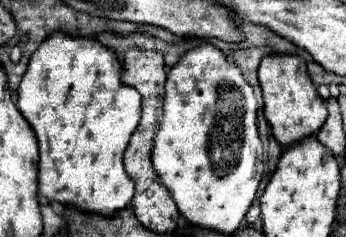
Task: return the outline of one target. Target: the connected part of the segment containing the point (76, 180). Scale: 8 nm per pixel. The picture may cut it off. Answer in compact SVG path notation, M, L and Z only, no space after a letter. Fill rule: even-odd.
M58 31L46 37L46 41L42 41L32 53L28 69L16 91L16 107L38 137L38 191L48 201L74 205L80 211L100 215L112 215L130 203L134 195L134 181L124 169L124 149L130 141L130 135L138 127L142 97L134 87L124 85L122 75L124 65L114 49L104 47L92 37L72 37Z

